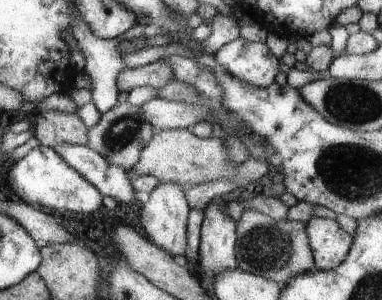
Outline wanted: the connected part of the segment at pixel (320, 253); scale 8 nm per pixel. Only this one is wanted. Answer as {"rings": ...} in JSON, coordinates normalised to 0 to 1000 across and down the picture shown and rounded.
{"rings":[[[817,723],[812,733],[812,827],[832,853],[838,903],[874,900],[903,873],[921,820],[924,787],[906,777],[872,730]]]}

